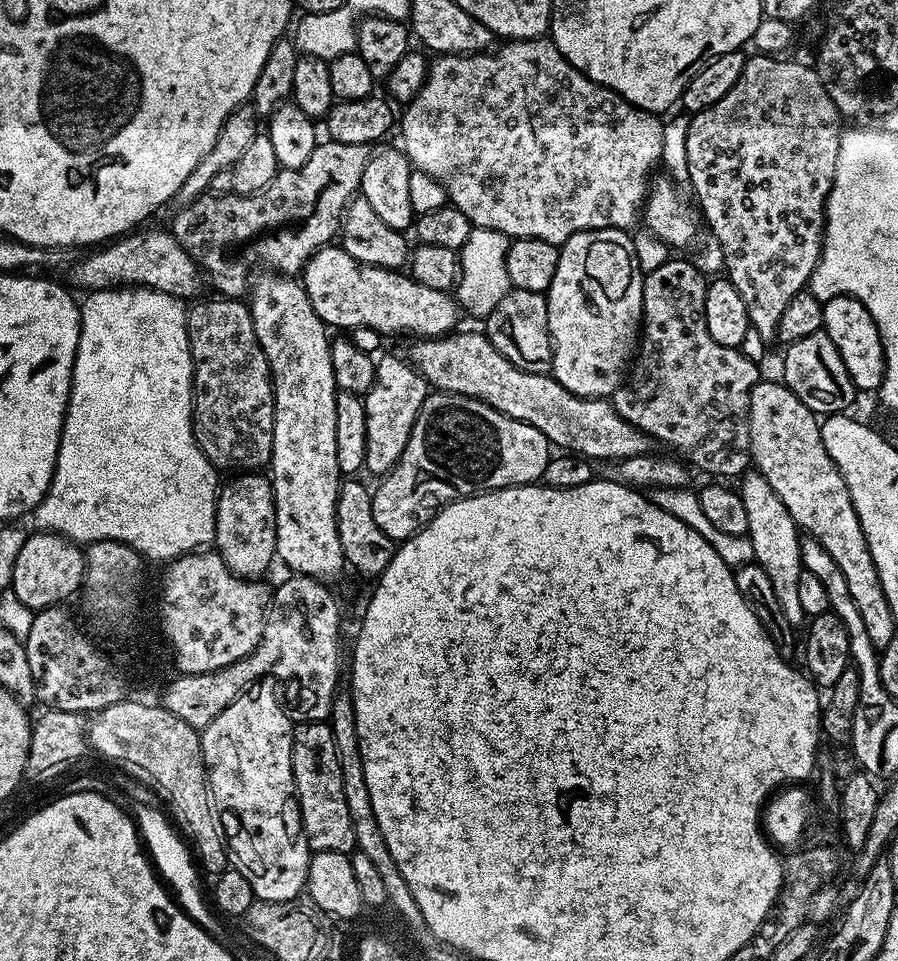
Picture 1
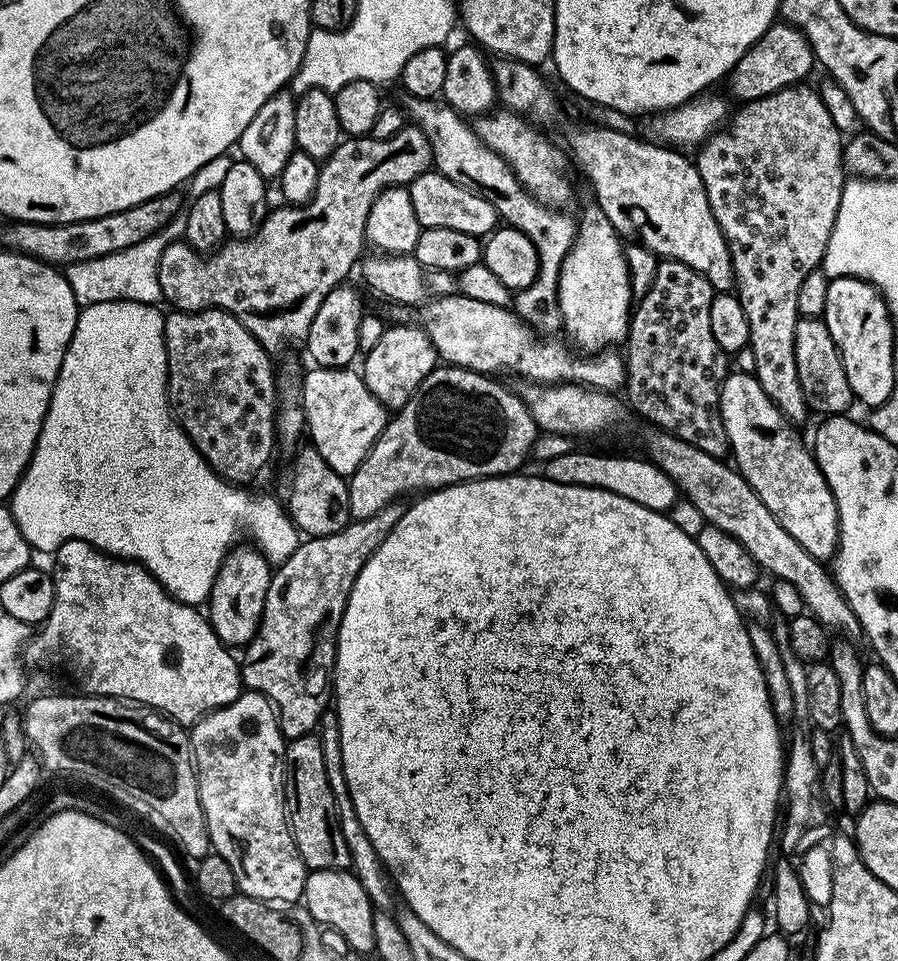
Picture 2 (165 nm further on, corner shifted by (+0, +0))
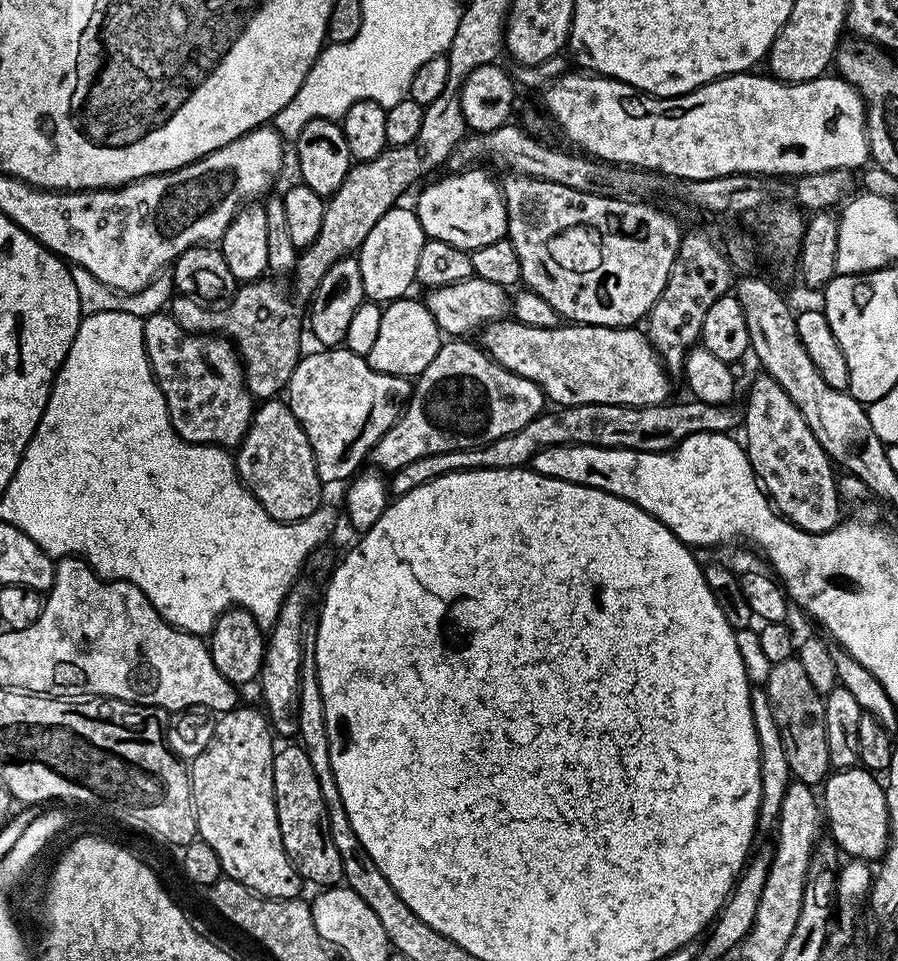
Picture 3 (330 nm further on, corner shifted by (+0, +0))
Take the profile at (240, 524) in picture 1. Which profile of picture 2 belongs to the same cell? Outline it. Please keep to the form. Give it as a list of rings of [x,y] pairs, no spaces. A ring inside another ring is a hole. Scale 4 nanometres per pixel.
[[[236,546],[225,556],[214,578],[212,595],[206,604],[206,615],[216,637],[229,649],[243,649],[256,637],[273,571],[273,565],[269,564],[263,552],[255,546]]]

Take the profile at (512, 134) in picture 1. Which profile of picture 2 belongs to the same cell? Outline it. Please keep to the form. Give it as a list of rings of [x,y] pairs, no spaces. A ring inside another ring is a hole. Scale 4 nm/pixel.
[[[496,110],[491,114],[481,115],[474,124],[478,138],[490,146],[505,162],[512,167],[520,185],[538,202],[557,210],[567,209],[572,200],[572,184],[564,171],[570,168],[570,160],[563,147],[555,148],[547,140],[545,133],[529,124],[522,116],[507,110]]]

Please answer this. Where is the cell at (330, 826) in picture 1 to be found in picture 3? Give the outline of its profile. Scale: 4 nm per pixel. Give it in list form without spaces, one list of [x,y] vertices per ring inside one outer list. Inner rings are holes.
[[[288,742],[283,749],[277,751],[274,758],[274,790],[276,791],[276,809],[278,810],[278,830],[282,830],[282,846],[296,868],[301,881],[320,884],[321,889],[339,885],[344,879],[342,858],[338,854],[338,846],[334,846],[334,838],[328,829],[328,811],[322,798],[322,786],[318,786],[318,774],[314,774],[314,765],[299,743]]]

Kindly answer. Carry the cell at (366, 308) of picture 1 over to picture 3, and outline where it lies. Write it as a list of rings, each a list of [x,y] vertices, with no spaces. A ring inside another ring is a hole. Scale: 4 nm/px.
[[[515,318],[496,320],[479,333],[478,343],[489,358],[498,362],[506,370],[518,374],[522,378],[534,381],[549,401],[556,406],[571,406],[574,404],[629,404],[638,406],[654,406],[669,403],[668,380],[669,373],[664,371],[664,363],[652,348],[652,343],[639,327],[607,328],[593,324],[561,323],[558,328],[543,328],[542,326],[526,326]]]

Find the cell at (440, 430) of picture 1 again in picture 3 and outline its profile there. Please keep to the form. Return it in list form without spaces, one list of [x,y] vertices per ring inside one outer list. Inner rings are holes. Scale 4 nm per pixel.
[[[448,338],[441,343],[438,354],[434,354],[434,362],[430,362],[430,366],[426,366],[426,370],[422,370],[422,374],[415,377],[412,395],[409,396],[400,419],[394,426],[390,426],[390,430],[386,430],[386,434],[382,434],[382,438],[372,447],[370,460],[377,464],[375,467],[381,473],[391,474],[409,462],[426,458],[430,454],[442,454],[446,450],[459,448],[481,448],[498,438],[506,438],[506,434],[522,430],[526,422],[539,416],[545,408],[544,392],[533,380],[506,370],[498,362],[491,360],[479,343],[471,339]]]

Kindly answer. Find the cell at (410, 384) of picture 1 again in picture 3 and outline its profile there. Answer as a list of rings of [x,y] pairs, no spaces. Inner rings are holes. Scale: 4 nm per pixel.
[[[412,299],[394,300],[383,305],[382,326],[366,358],[368,365],[382,374],[415,378],[430,366],[430,362],[434,362],[434,354],[438,354],[442,343],[440,327],[434,322],[423,299]]]

